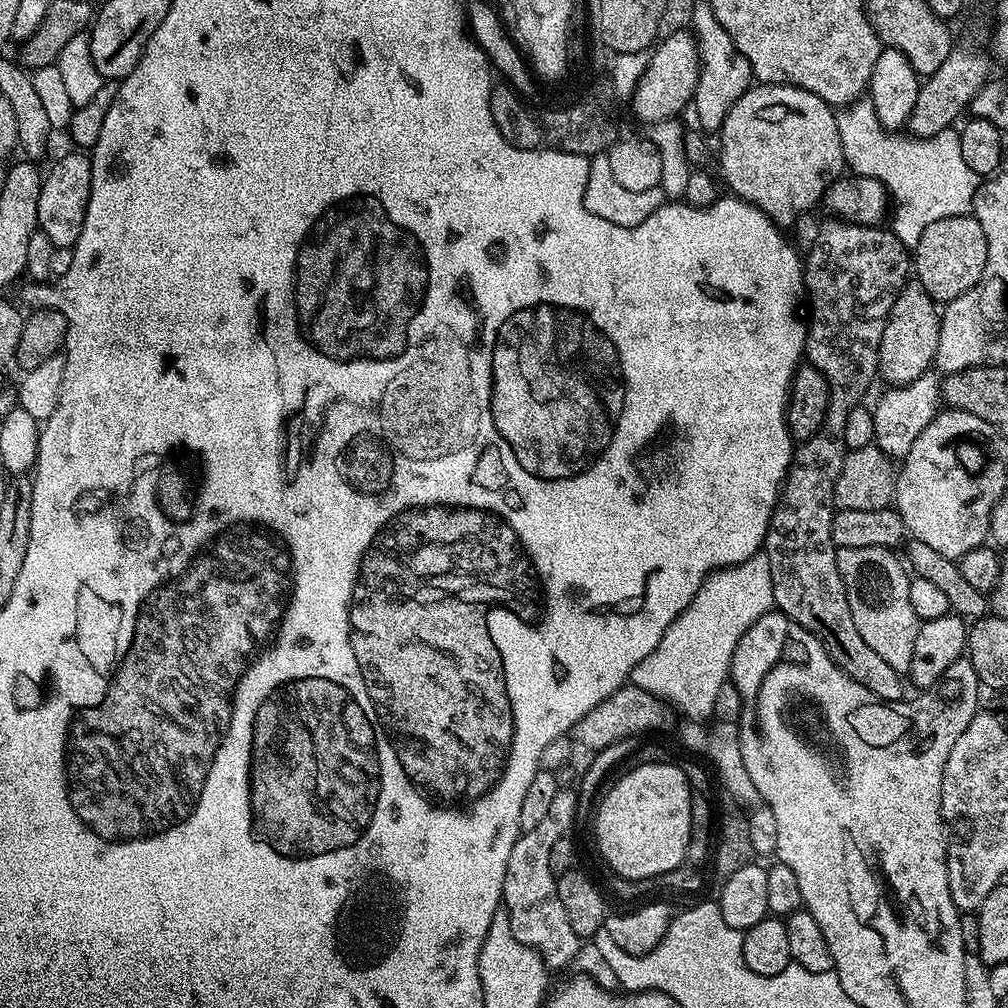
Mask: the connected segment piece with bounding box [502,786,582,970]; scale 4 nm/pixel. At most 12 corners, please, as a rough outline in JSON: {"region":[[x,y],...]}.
{"region":[[564,786],[506,862],[502,908],[548,970],[575,961],[550,849],[576,821]]}

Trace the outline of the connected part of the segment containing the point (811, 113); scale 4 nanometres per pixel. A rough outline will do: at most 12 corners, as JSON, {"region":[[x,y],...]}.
{"region":[[757,83],[726,114],[727,191],[781,226],[845,171],[833,105]]}

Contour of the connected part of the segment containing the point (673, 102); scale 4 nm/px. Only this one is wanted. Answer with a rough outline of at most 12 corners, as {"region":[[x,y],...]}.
{"region":[[691,31],[651,49],[630,97],[648,126],[689,107],[700,73]]}

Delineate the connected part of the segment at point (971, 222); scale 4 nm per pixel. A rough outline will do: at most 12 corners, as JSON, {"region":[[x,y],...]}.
{"region":[[976,217],[938,218],[914,249],[914,276],[937,302],[986,270]]}

